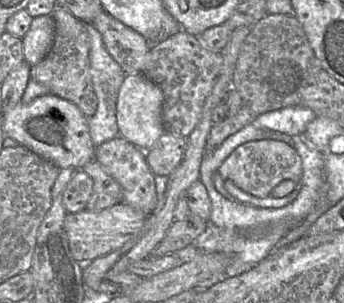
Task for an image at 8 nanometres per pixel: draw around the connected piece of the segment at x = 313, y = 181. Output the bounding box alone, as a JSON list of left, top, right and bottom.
[179,125,326,277]

